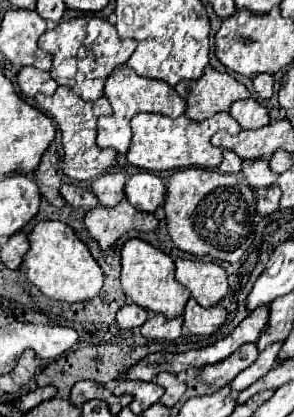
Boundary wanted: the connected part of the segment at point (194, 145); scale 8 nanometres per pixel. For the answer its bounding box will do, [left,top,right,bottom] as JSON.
[127,113,241,171]

